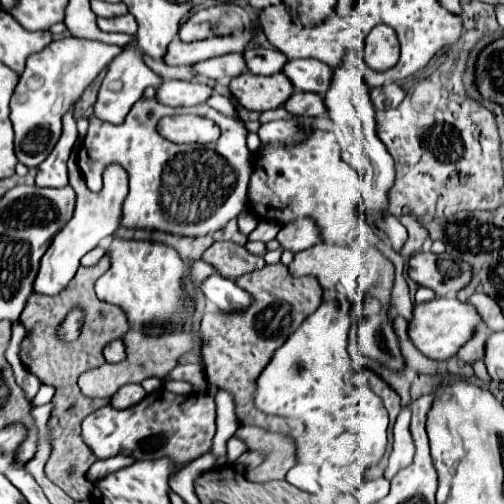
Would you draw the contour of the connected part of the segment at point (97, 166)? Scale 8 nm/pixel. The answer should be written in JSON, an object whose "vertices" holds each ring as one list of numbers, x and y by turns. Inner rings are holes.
{"vertices":[[140,98,132,106,132,110,128,112,122,124,112,126,110,122,100,122,96,116,92,116,88,134,78,152,78,168,86,180,86,186,92,192,100,192,102,174,110,164,120,164,130,180,130,194,122,206,122,226,128,228,150,228,150,230,166,230,182,236,204,236,220,230,222,226,228,224,228,220,236,218,242,210,248,208,246,204,248,204,248,180,252,174,252,152,246,146,246,128,242,122,222,116,208,104,198,104,196,108,172,108,172,106,164,106,156,98],[188,112,214,120,222,130,218,142,208,144,208,150,202,144,172,144,158,134,156,126,160,118,170,114,188,114]]}

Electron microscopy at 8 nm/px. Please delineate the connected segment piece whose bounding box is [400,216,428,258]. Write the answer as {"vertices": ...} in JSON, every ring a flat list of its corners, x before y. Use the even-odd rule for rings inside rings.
{"vertices":[[402,216,402,224,408,228,408,242,402,248,402,256,406,258,406,252,416,252,422,248,422,244,428,238,428,232,418,224,418,220,414,216]]}

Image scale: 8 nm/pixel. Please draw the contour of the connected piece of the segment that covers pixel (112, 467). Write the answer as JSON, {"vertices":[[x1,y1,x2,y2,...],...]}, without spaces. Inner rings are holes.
{"vertices":[[114,456,114,458,108,458,108,460,98,460,98,462,92,464,92,468,86,472,86,476,88,476,90,482,96,482,104,474,112,474,112,472,126,468,126,466,132,466,132,464,136,464,136,460,130,458,130,456]]}

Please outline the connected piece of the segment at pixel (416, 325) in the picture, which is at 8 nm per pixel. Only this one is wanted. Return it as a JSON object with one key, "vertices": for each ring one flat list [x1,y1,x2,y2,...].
{"vertices":[[446,296,446,298,434,298,424,304,416,304,414,318,408,324,408,334,422,354,426,354,432,360,446,360,458,354,460,346,464,346,472,338,472,334,476,334,480,324,484,322,480,320,480,314,472,304,460,302,454,296]]}

